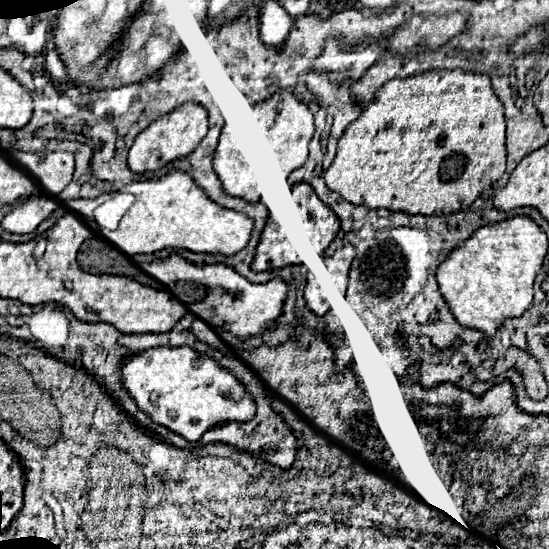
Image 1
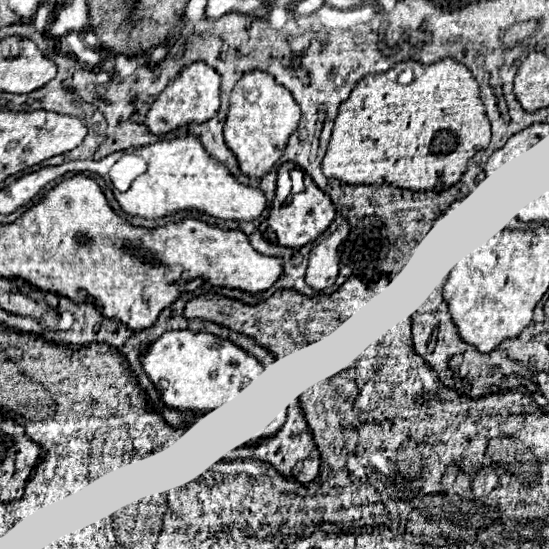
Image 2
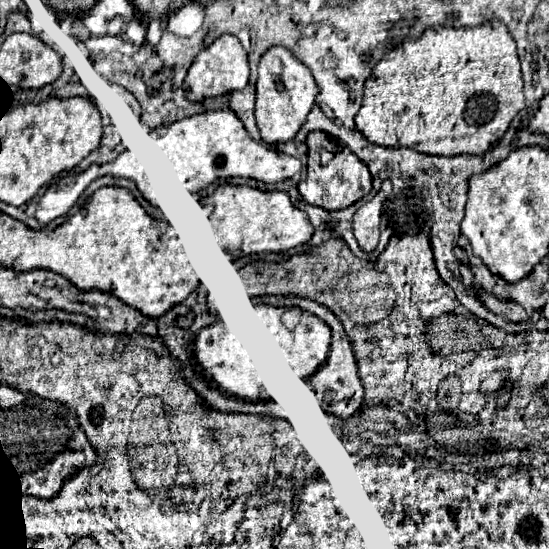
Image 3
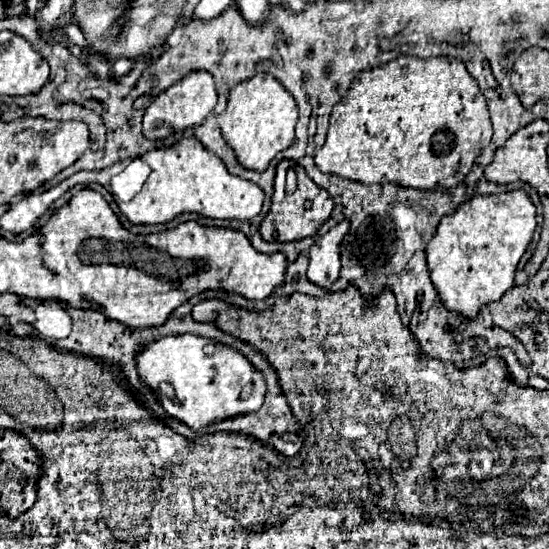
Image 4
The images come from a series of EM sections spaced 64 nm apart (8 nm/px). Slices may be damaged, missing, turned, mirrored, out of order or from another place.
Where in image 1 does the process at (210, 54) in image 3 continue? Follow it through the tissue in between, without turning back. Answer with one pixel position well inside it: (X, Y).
(174, 136)

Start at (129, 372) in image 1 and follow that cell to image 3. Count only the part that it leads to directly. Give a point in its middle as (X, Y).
(230, 352)

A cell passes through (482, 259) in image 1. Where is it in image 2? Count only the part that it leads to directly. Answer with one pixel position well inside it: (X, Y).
(492, 293)

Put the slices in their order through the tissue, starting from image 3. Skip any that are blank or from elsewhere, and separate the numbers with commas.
3, 2, 4, 1

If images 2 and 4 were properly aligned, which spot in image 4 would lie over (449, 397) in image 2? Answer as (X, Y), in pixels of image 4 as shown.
(438, 368)

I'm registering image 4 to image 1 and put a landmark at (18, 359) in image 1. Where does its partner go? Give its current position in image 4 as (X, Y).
(22, 353)

